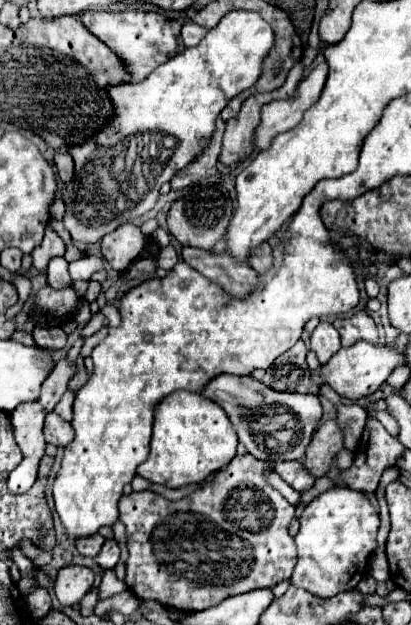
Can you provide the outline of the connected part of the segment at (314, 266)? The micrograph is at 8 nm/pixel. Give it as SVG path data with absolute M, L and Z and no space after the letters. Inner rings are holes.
M330 234L329 241L317 241L317 237L307 235L287 239L281 267L275 271L273 279L259 291L253 291L249 299L229 297L221 285L207 279L185 261L177 263L165 277L153 277L129 289L119 305L121 325L109 329L109 335L93 349L95 371L87 385L75 395L71 421L75 439L65 447L63 463L53 483L55 509L67 533L71 533L71 537L87 537L97 533L99 527L113 525L119 519L117 503L123 495L123 487L133 481L135 469L149 455L155 407L167 395L177 389L201 393L205 383L221 373L251 375L255 369L271 367L283 351L291 349L301 339L301 329L309 317L347 313L357 303L359 287L353 263L331 240Z

